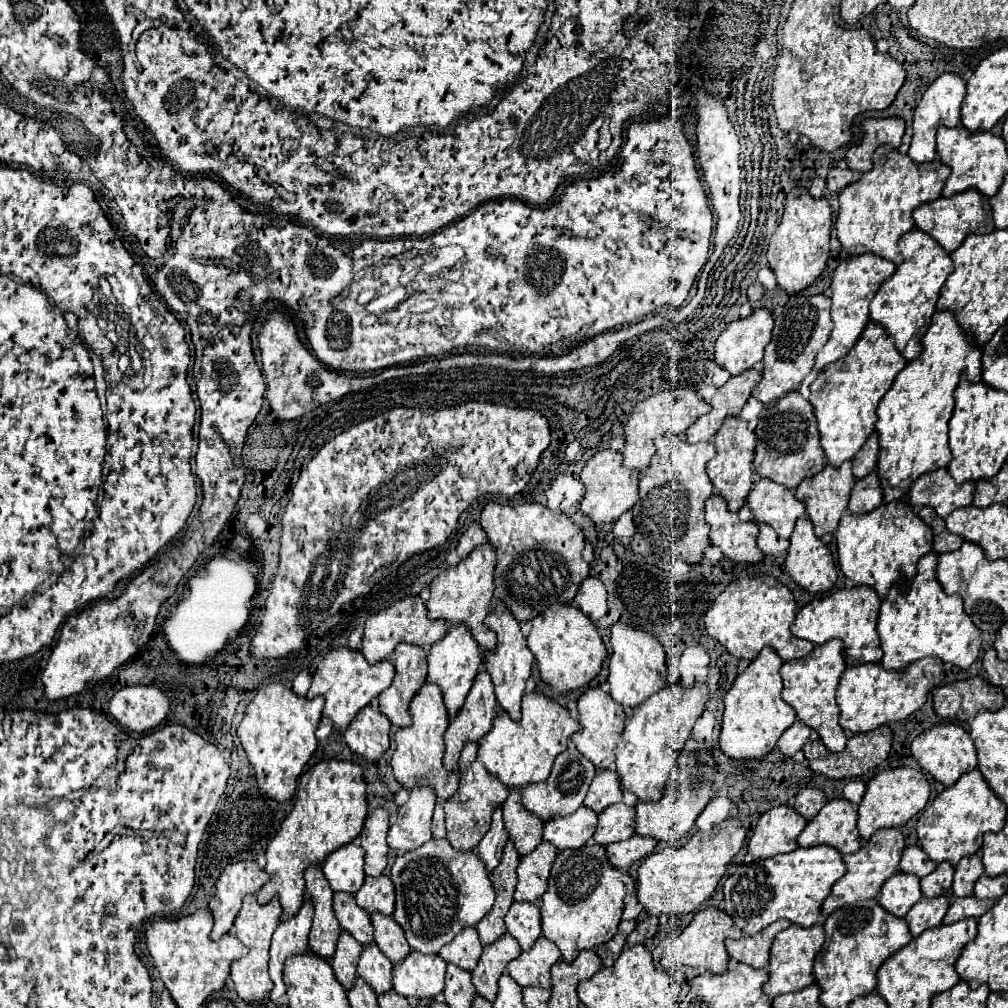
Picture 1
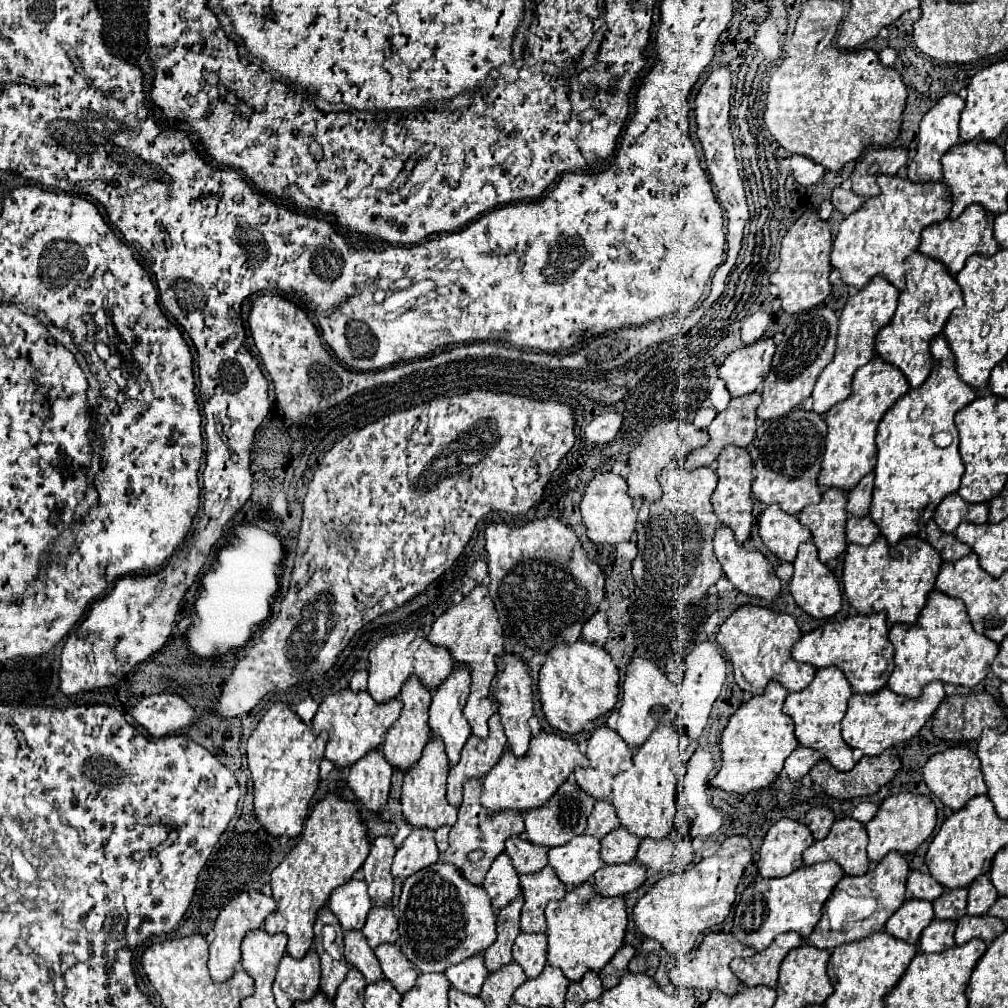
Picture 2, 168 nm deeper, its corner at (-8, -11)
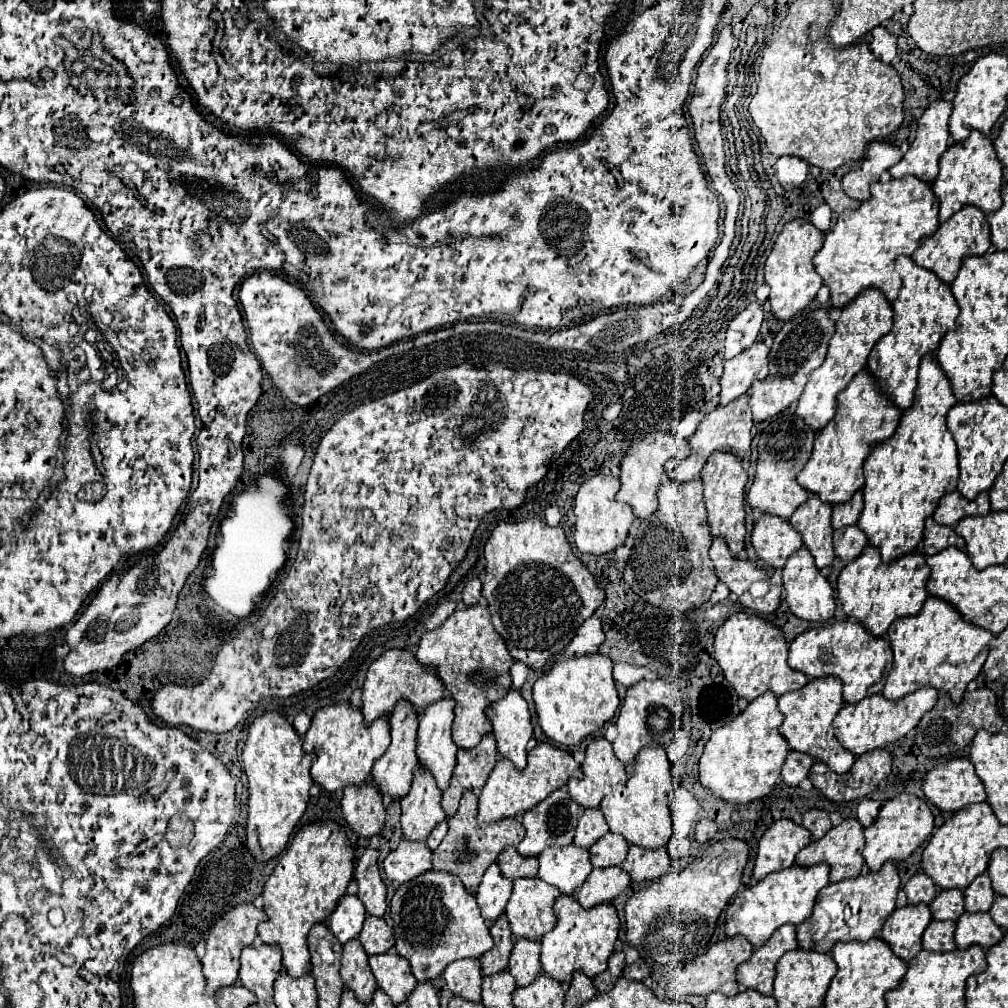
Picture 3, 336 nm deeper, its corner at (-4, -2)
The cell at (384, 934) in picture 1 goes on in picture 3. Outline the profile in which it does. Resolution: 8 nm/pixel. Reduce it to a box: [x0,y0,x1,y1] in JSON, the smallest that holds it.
[370,953,416,1005]

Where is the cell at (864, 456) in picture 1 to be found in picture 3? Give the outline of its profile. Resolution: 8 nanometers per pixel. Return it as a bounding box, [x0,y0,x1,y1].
[832,489,864,529]

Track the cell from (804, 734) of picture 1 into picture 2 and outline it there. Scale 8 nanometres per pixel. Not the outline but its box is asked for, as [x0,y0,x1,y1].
[784,746,820,780]

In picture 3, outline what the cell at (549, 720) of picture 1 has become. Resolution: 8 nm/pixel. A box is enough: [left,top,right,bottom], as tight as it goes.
[478,743,582,823]

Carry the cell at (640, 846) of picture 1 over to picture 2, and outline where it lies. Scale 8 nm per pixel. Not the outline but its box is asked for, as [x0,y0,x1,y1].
[594,860,646,896]

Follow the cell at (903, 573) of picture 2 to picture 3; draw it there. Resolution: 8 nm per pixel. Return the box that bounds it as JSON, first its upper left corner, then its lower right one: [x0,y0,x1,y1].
[838,545,930,635]

